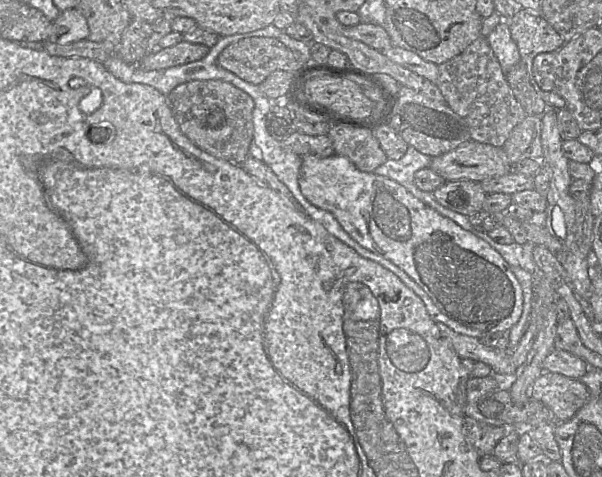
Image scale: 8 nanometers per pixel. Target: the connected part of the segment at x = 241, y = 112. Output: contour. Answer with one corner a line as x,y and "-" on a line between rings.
195,80
177,86
166,98
182,133
202,151
235,165
250,155
254,101
248,94
221,80

